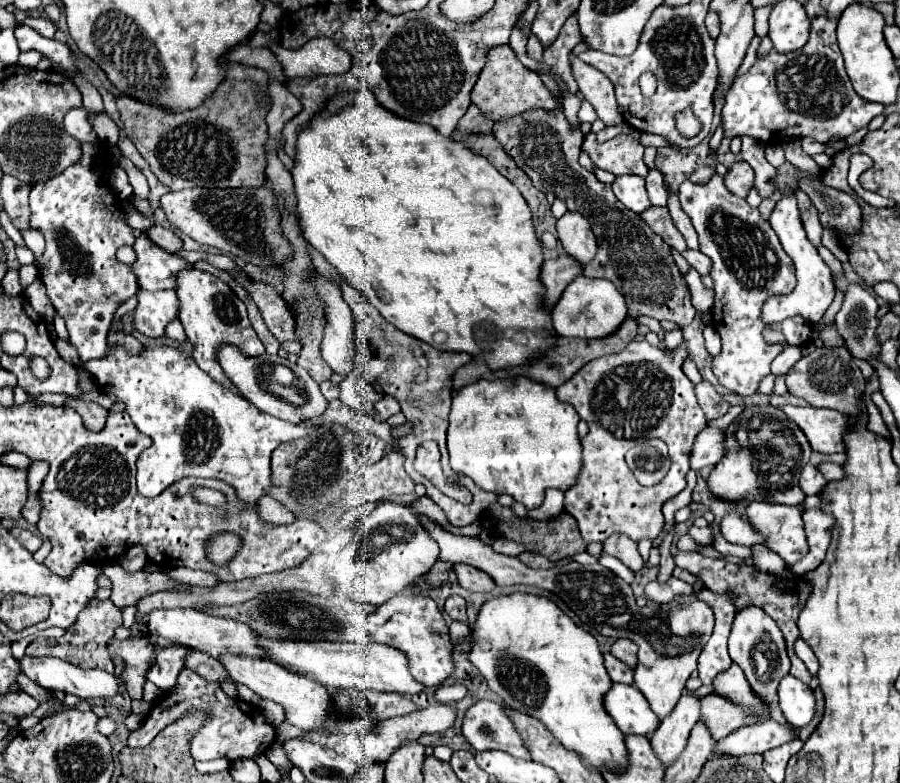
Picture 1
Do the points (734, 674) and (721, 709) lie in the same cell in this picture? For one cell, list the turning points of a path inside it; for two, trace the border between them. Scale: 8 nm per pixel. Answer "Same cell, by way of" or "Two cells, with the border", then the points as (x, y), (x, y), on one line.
Two cells, with the border (714, 693), (720, 694), (721, 696), (724, 696), (726, 699), (732, 700), (735, 704), (740, 704), (746, 711), (755, 711), (760, 716), (760, 721)

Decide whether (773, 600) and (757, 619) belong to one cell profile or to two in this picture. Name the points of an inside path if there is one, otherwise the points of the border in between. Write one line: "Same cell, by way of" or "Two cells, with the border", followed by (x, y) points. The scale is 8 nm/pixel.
Two cells, with the border (738, 610), (745, 609), (748, 605), (753, 605), (764, 610), (767, 616), (770, 616), (777, 622), (785, 637), (788, 655), (791, 659), (790, 673)

